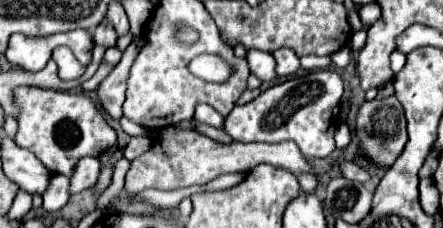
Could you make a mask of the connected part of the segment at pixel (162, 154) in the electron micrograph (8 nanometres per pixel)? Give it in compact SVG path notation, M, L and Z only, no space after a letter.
M166 127L160 133L160 141L152 145L150 151L140 155L138 159L132 161L130 171L126 173L124 189L129 193L138 193L142 189L154 187L154 189L164 189L164 191L174 191L182 187L192 187L192 185L206 185L218 175L224 173L248 173L256 165L268 163L280 169L290 169L292 173L314 173L310 163L302 157L300 149L292 141L284 143L216 143L206 135L200 135L196 131L180 131L176 127Z

